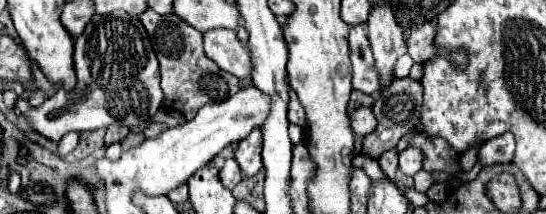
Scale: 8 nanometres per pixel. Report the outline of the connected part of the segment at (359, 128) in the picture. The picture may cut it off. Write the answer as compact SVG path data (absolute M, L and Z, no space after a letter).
M359 106L359 108L355 108L355 110L351 112L351 128L353 128L353 132L355 132L357 136L363 138L363 136L371 134L371 132L375 130L375 126L377 126L377 120L375 120L371 108Z

